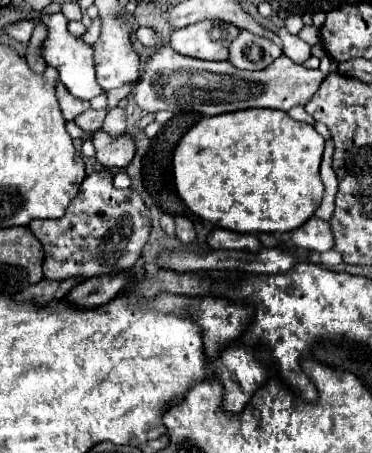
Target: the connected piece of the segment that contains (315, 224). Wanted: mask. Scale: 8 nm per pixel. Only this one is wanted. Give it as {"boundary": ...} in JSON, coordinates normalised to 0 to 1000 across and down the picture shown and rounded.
{"boundary":[[[839,477],[801,508],[758,517],[758,534],[828,552],[828,556],[876,556],[898,543],[898,521],[892,521],[892,503],[876,486]]]}

